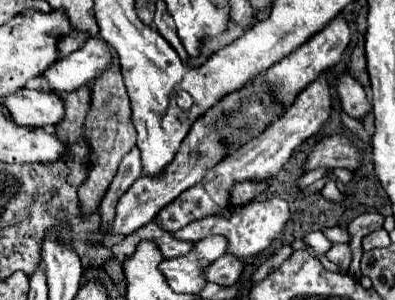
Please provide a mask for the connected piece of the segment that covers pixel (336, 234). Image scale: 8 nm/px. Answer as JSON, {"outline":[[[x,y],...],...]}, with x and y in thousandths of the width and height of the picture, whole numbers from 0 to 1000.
{"outline":[[[838,757],[838,763],[818,763],[818,783],[838,803],[838,810],[878,810],[884,803],[884,783],[878,770],[868,763],[853,763],[853,757]]]}

